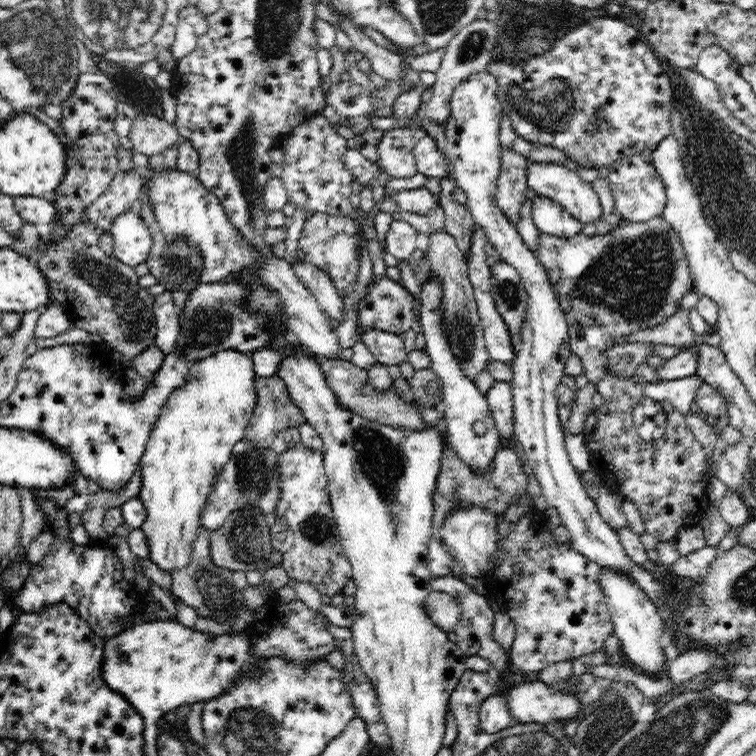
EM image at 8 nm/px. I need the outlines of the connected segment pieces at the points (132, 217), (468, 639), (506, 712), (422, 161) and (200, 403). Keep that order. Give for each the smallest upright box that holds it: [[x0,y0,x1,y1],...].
[[109,209,153,268],[431,575,510,676],[478,692,515,733],[413,135,450,178],[136,350,256,575]]

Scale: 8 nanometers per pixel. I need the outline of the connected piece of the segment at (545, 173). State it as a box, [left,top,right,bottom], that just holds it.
[526,162,603,223]

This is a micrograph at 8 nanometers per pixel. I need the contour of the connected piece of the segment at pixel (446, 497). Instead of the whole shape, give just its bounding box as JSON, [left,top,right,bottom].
[431,430,526,530]

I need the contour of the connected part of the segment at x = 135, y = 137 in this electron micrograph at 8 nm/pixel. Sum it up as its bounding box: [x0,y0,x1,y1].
[129,113,180,157]

